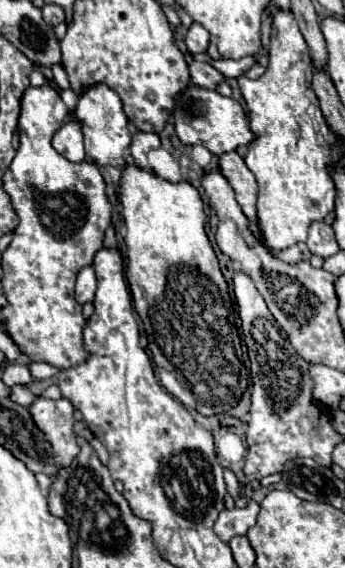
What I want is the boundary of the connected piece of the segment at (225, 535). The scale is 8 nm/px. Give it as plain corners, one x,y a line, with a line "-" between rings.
249,501
249,505
245,509
229,509
229,511
221,511
213,531
221,541
229,541
235,535
245,535
247,529
251,525
255,525
255,517
259,513
259,503
257,501

